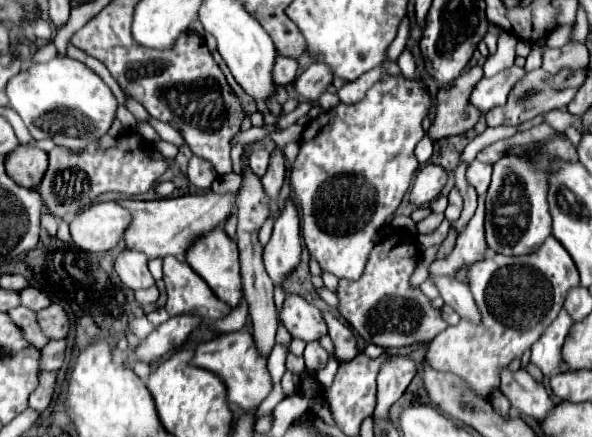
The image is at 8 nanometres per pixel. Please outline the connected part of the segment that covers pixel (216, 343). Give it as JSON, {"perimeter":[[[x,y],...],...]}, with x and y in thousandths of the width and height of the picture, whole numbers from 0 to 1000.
{"perimeter":[[[385,760],[355,783],[338,787],[331,796],[324,833],[351,842],[361,856],[368,856],[385,888],[385,915],[392,924],[402,924],[409,938],[436,934],[463,888],[459,860],[453,851],[453,815],[443,815],[432,801],[432,787],[419,760]]]}

